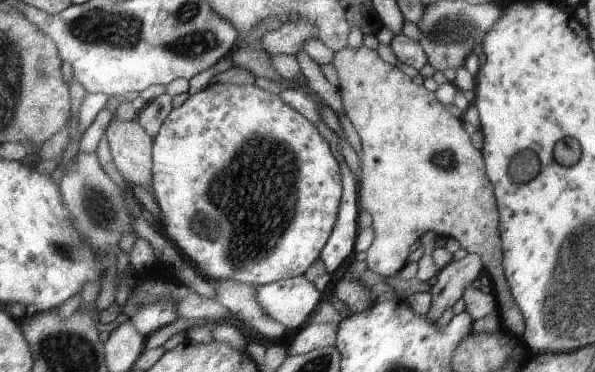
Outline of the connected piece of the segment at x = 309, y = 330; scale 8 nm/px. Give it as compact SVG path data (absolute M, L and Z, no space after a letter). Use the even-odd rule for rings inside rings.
M334 322L310 323L310 326L303 326L302 330L297 330L294 338L287 342L287 356L304 354L325 346L335 346L336 332L338 324Z

